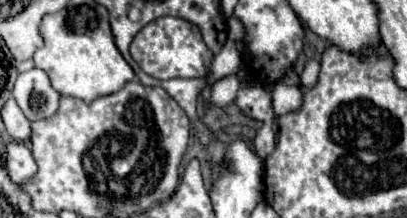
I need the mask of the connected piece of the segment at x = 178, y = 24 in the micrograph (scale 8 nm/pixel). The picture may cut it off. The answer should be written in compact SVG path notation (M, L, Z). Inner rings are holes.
M160 17L148 23L132 41L130 53L134 61L152 77L156 79L172 79L172 77L204 77L208 65L212 63L214 55L204 45L200 31L196 25L190 25L184 19L176 17Z

